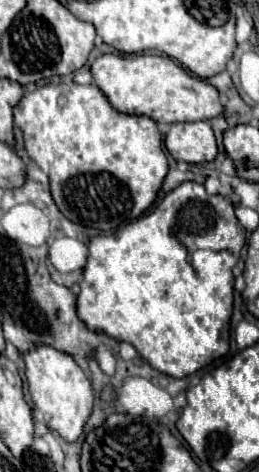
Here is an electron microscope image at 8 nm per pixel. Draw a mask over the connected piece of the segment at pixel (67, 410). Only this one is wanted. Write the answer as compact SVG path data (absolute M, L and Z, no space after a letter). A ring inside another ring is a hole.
M46 345L26 353L24 363L26 363L28 391L32 395L34 405L44 415L46 425L64 441L68 443L78 441L94 405L94 391L84 371L78 367L78 363L70 355L60 353Z

